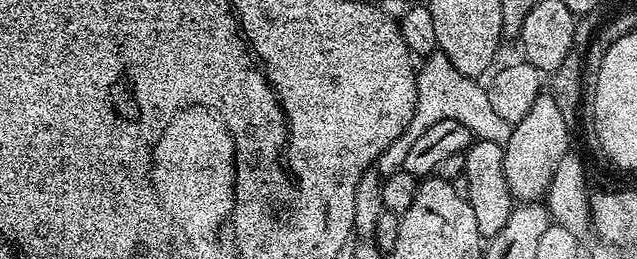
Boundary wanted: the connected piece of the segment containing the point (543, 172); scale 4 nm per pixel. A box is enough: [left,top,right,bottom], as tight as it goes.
[504,94,572,202]

